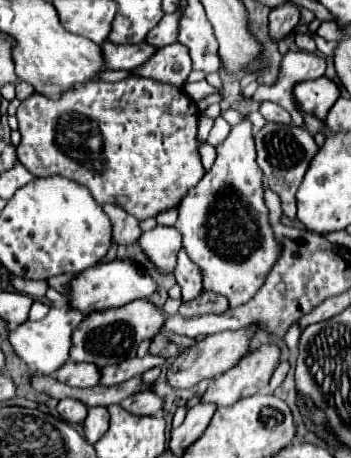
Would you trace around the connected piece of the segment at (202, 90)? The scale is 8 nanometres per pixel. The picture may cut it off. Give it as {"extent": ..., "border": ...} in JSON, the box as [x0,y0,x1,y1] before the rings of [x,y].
{"extent":[183,79,223,102],"border":[[[205,79],[194,83],[188,83],[183,90],[184,93],[186,93],[186,95],[188,95],[188,97],[190,97],[190,99],[194,102],[199,101],[207,95],[222,94],[223,92],[222,89],[209,85]]]}

